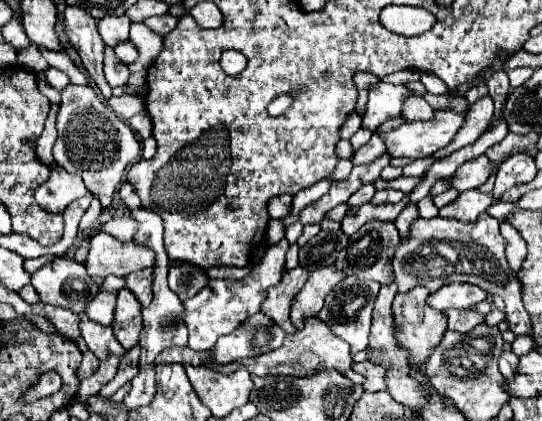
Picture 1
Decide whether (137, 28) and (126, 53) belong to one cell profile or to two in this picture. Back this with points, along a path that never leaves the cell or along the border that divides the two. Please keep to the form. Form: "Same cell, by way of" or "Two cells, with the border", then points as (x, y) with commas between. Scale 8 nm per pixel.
Two cells, with the border (128, 66), (137, 61), (139, 57), (138, 49), (136, 49), (136, 46), (129, 40)

